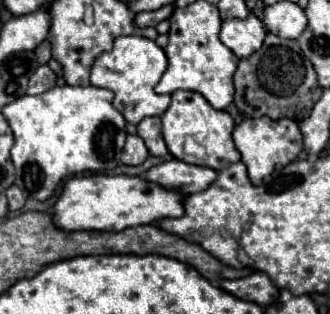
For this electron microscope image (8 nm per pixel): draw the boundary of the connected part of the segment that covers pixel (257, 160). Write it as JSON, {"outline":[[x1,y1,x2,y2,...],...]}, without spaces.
{"outline":[[246,118,244,122,240,122,234,128,232,138,234,138,236,148,242,154,242,162,246,164,248,176,250,176,250,180,254,184,260,184,274,170,280,170,282,166,288,166,302,152,302,132,300,132,300,126,298,126,296,120,290,120,290,118,280,118,280,120,272,120,272,118]]}

